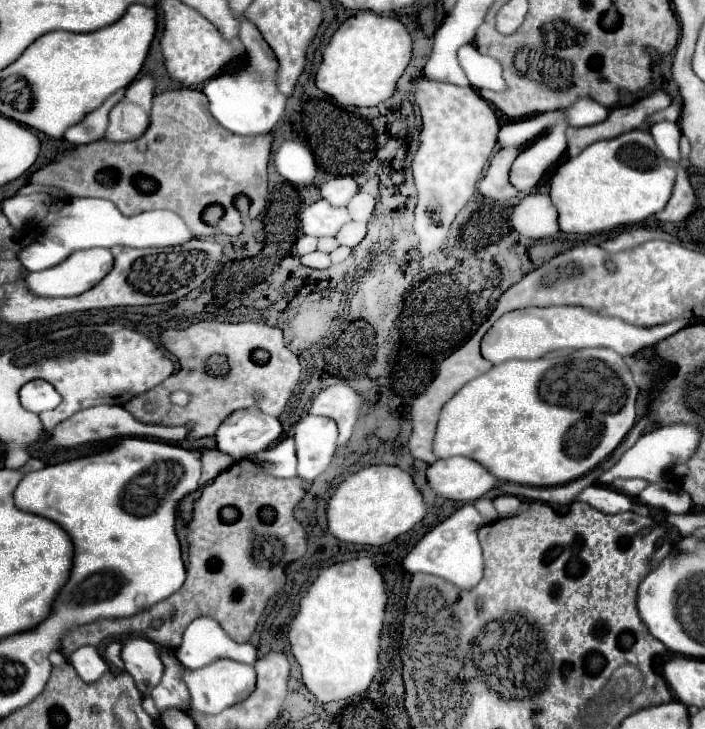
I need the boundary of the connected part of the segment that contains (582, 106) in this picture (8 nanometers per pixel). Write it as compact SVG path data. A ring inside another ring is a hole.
M579 98L573 106L561 108L557 110L565 116L565 120L569 122L569 126L591 126L591 124L599 124L603 120L607 120L607 116L611 114L609 108L605 108L603 104L595 102L593 98Z

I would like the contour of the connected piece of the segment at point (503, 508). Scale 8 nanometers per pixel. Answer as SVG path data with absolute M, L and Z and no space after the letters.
M499 496L495 498L495 508L499 514L505 514L505 516L511 516L517 512L517 508L521 506L521 500L517 496Z

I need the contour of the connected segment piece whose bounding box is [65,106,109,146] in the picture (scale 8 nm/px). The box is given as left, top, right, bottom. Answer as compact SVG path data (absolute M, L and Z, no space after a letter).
M107 106L97 108L81 124L75 124L71 130L67 130L65 132L65 140L71 142L71 144L77 144L77 146L99 140L103 136L105 128L107 128L107 120L109 120L107 116L109 116Z

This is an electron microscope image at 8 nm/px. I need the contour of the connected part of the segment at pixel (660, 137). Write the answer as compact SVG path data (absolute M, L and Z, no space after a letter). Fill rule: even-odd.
M657 122L653 126L653 138L655 138L655 144L657 148L661 150L661 154L669 160L681 160L679 158L679 148L677 148L677 124L673 122Z

